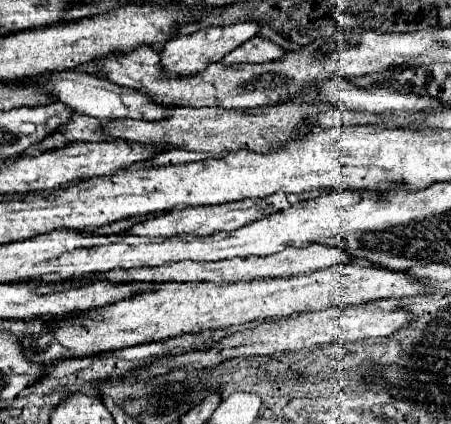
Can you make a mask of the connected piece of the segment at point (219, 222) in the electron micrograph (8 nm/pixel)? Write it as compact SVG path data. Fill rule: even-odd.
M243 199L235 203L223 203L223 205L207 205L207 207L183 207L183 209L173 209L167 213L161 213L157 217L151 217L143 223L133 225L127 233L135 235L145 235L145 237L173 237L173 235L213 235L219 231L233 231L239 229L255 219L269 217L267 211L267 201L265 199Z

